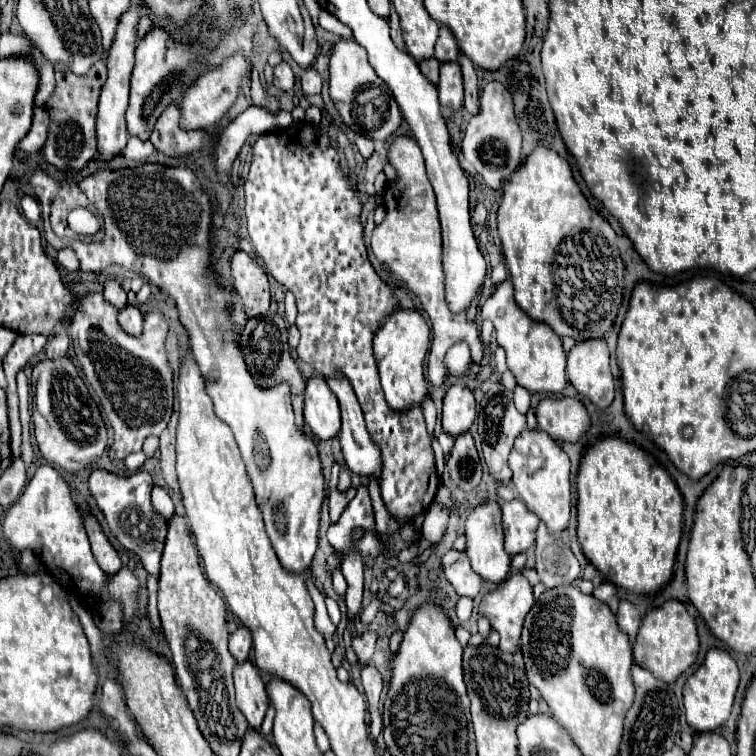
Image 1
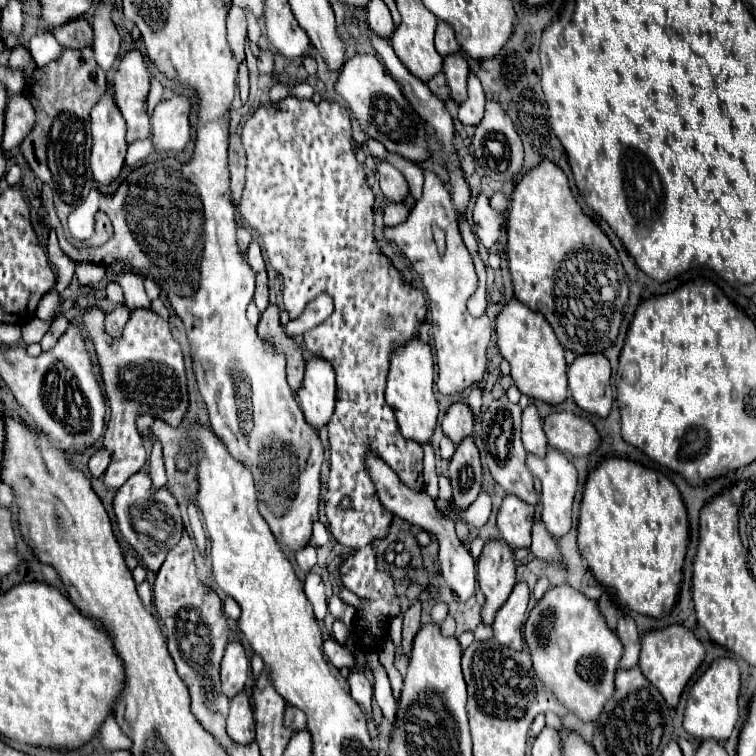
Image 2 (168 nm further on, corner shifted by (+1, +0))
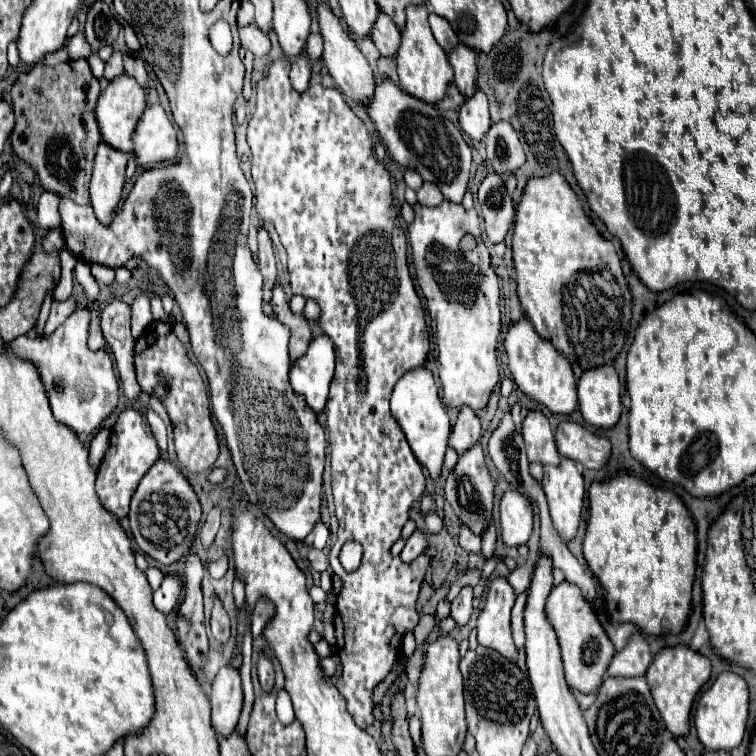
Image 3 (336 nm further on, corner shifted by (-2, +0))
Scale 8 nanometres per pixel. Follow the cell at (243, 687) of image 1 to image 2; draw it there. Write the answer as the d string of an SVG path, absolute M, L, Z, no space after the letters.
M239 692L229 708L227 714L227 734L235 744L247 746L255 740L255 720L253 720L253 708L251 698L247 692Z

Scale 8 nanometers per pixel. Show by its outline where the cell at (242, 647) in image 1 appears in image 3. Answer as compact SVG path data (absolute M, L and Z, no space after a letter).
M232 664L220 668L220 672L216 674L210 690L210 704L212 704L212 724L218 736L228 736L238 724L244 704L240 670L234 668Z

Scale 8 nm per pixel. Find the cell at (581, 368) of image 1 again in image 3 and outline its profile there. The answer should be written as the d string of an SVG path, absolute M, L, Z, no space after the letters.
M598 366L582 372L578 380L578 408L584 420L596 428L612 428L622 410L620 390L614 366Z

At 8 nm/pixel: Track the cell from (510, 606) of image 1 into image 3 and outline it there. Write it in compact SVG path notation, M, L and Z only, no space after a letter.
M528 592L518 594L516 604L512 608L512 636L514 636L516 648L524 646L524 606L526 606L526 596L528 596Z

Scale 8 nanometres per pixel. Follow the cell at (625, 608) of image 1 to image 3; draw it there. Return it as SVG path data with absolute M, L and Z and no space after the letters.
M640 632L628 638L626 646L614 656L608 676L642 676L652 662L650 648Z

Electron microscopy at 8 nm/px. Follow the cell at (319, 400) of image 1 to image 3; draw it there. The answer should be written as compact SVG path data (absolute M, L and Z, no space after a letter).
M326 336L310 342L304 358L296 360L290 368L290 382L296 394L304 396L306 404L320 414L328 400L328 386L334 376L334 348Z

